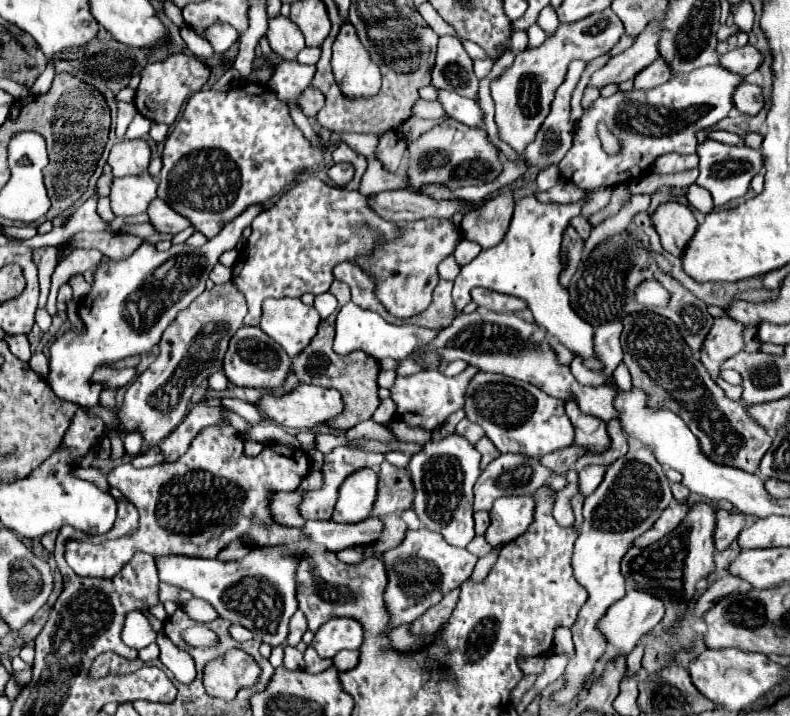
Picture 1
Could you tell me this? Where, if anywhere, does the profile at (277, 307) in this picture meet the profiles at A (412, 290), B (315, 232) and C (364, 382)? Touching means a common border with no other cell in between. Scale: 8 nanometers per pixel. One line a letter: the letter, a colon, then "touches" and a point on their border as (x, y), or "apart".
A: apart
B: touches (276, 298)
C: touches (310, 341)

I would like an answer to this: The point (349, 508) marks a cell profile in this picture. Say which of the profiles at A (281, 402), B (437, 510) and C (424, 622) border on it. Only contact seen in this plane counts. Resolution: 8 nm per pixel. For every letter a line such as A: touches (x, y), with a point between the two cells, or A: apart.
A: apart
B: apart
C: apart

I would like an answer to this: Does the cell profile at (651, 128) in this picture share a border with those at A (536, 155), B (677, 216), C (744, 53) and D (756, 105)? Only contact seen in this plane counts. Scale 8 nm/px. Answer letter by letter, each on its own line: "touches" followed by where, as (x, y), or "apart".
A: touches (571, 145)
B: apart
C: touches (731, 70)
D: touches (734, 93)

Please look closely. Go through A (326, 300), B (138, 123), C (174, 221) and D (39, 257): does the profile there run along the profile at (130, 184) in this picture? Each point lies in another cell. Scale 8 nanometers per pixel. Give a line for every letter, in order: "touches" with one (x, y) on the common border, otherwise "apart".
A: apart
B: apart
C: touches (150, 203)
D: apart

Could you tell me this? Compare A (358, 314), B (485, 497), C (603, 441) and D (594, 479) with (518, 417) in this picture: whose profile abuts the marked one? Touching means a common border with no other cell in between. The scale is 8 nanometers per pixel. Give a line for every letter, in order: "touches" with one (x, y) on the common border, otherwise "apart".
A: apart
B: touches (520, 454)
C: touches (571, 422)
D: apart

